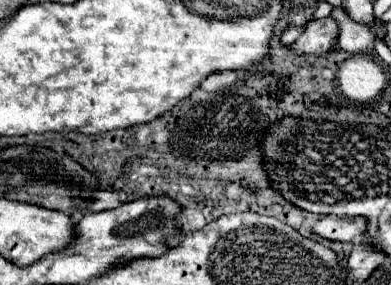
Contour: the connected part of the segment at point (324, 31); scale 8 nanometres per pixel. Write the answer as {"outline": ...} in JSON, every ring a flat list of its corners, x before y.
{"outline":[[323,18,309,22,305,32,289,46,295,54,325,54,339,34,337,22,333,18]]}

